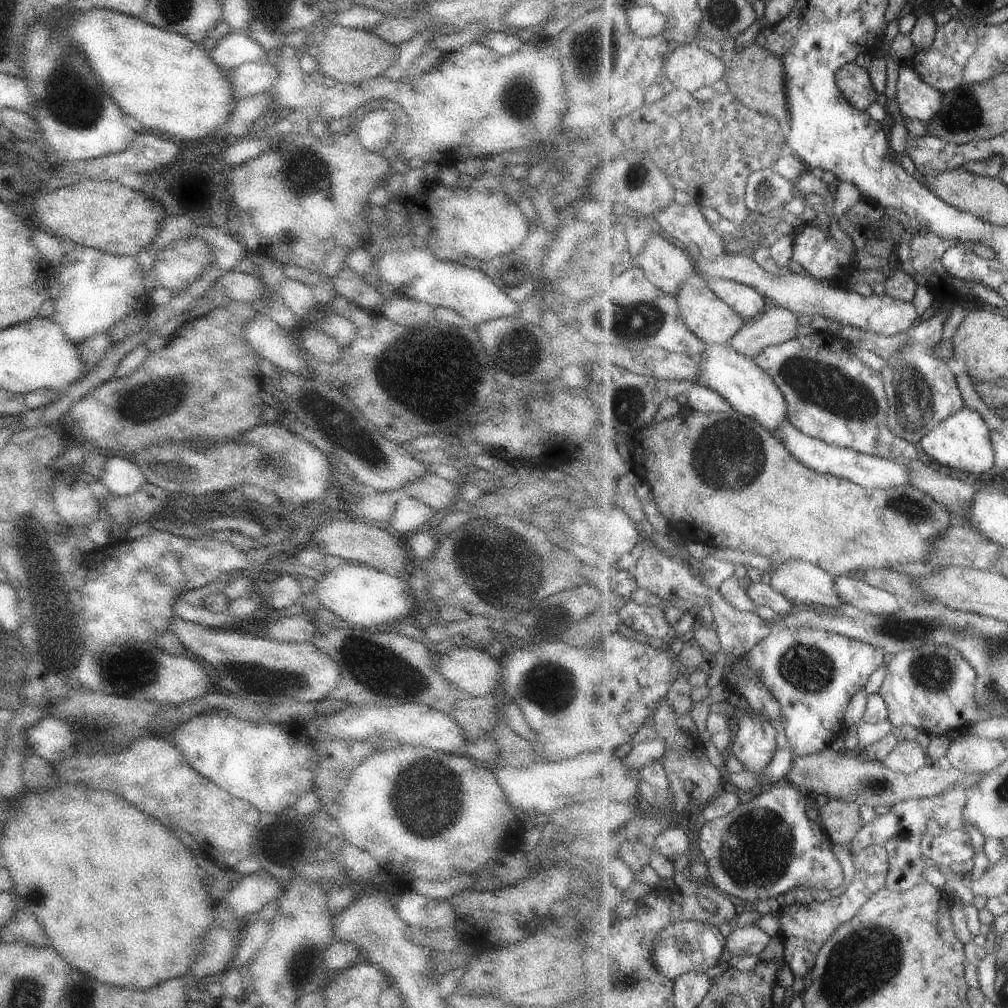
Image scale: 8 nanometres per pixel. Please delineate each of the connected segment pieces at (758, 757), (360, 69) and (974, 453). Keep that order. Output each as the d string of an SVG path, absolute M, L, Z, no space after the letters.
M737 710L740 730L734 738L732 753L740 761L743 770L756 775L766 773L771 768L778 750L776 733L772 721L756 721Z
M333 22L329 23L319 47L322 59L318 62L323 77L331 77L338 83L347 83L354 87L364 85L371 79L384 77L386 72L399 62L398 46L388 43L373 31L350 29Z
M966 406L935 430L932 430L932 433L923 439L921 444L926 453L942 466L960 470L976 477L976 472L984 474L984 472L997 467L998 460L992 434L993 430L984 420L984 416L976 408Z

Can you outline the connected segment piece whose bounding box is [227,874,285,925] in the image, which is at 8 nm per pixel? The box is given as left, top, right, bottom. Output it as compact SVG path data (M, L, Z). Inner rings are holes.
M262 874L245 876L231 888L228 905L234 910L235 917L244 925L244 917L264 910L272 900L284 894L284 885L276 878Z

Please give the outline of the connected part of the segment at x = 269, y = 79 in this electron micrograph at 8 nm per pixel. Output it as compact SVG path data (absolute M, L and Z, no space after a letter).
M250 61L229 73L236 101L242 101L260 92L269 92L280 79L277 65L270 62Z

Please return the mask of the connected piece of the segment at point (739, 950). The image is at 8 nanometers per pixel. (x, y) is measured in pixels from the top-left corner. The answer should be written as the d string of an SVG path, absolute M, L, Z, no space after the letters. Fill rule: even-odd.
M758 924L739 928L733 927L727 938L727 950L733 957L761 956L772 942L772 937Z

